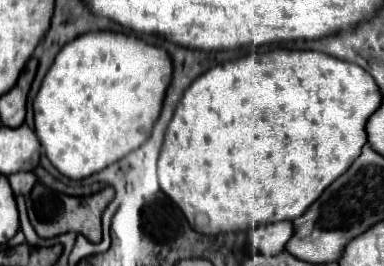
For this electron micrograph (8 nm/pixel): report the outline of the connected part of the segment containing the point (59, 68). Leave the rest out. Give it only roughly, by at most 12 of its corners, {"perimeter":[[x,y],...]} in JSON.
{"perimeter":[[132,35],[66,43],[32,103],[84,179],[138,149],[172,61]]}

